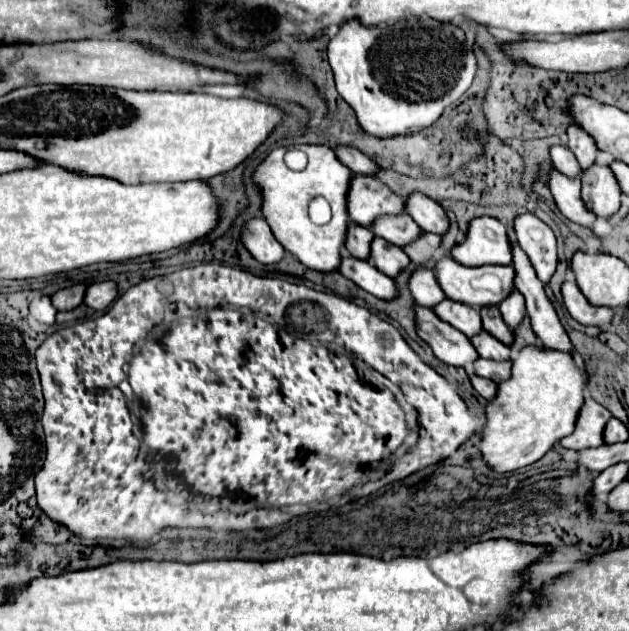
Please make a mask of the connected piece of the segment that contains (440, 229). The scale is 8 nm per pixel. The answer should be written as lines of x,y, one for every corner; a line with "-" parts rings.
411,193
411,197
405,199
405,213
423,231
443,235
449,229
449,219
447,219
441,203
423,193

